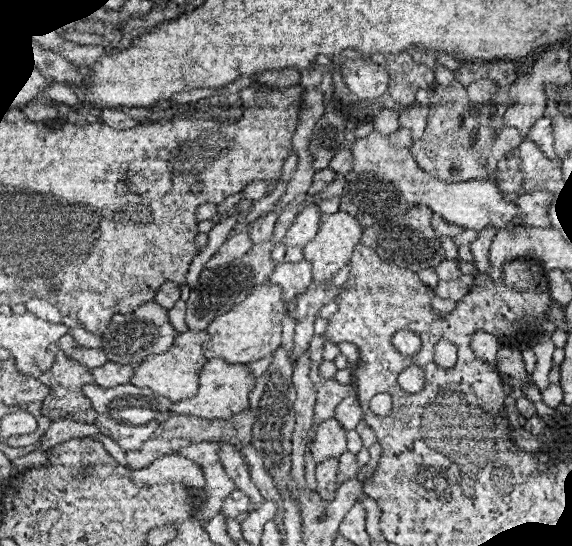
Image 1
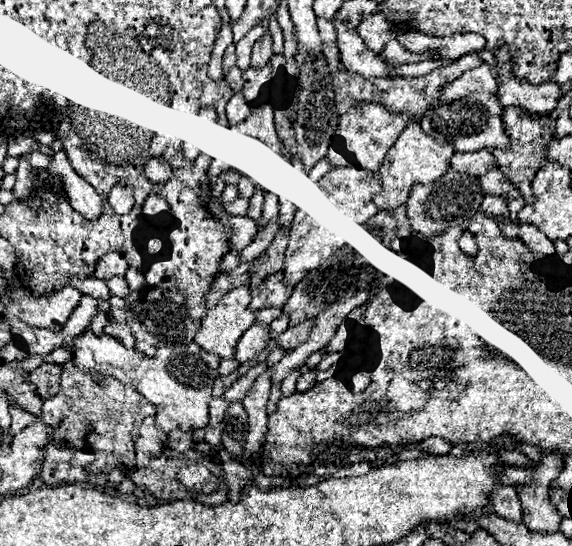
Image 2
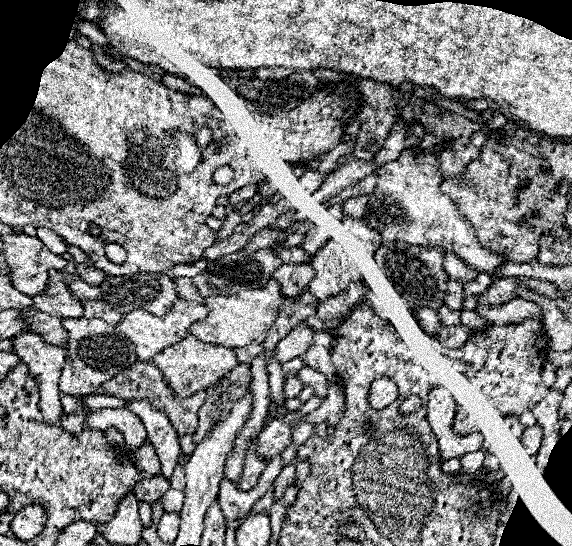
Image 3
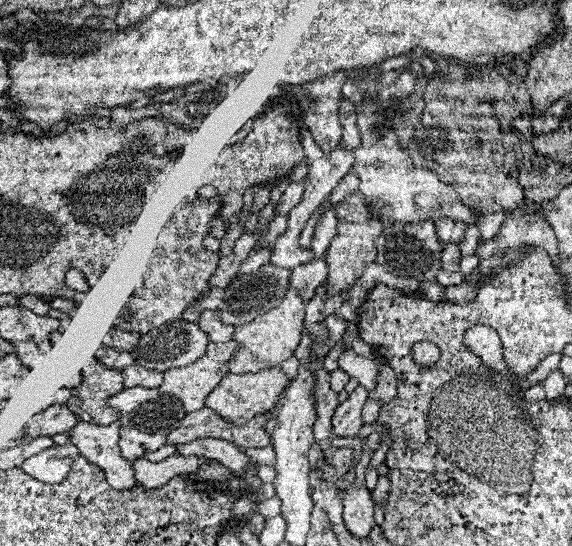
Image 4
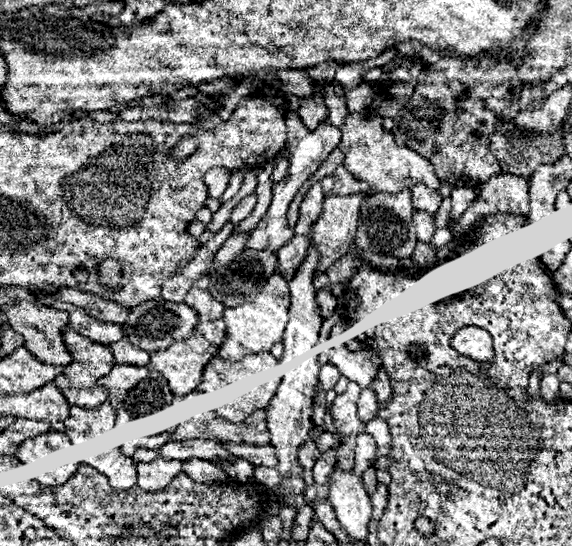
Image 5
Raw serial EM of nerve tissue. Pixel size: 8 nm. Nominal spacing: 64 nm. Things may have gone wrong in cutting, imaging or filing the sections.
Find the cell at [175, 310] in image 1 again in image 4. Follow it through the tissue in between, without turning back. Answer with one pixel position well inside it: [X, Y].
[208, 321]

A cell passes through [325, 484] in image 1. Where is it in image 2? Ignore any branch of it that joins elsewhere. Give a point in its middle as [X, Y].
[261, 52]

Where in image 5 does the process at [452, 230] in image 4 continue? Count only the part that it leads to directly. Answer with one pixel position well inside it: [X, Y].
[427, 201]

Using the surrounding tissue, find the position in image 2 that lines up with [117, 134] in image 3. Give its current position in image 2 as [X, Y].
[488, 381]

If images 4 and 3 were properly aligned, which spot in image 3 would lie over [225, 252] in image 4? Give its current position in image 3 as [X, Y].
[225, 233]

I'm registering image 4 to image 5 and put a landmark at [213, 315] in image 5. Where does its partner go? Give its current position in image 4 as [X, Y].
[231, 333]

